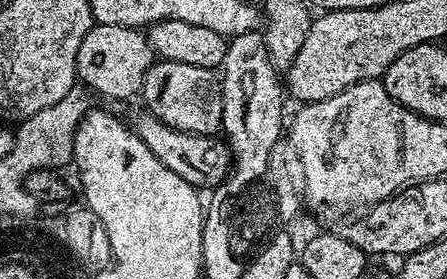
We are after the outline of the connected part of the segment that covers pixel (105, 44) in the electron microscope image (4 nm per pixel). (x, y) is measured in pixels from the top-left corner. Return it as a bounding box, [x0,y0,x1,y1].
[76,23,154,99]

